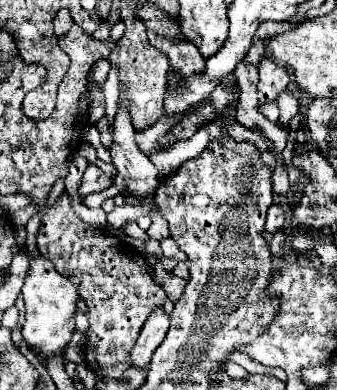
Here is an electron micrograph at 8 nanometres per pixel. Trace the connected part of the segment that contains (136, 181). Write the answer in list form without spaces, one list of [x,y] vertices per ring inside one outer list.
[[[120,101],[120,109],[118,109],[118,115],[116,115],[116,121],[114,121],[114,143],[110,147],[110,153],[112,153],[112,165],[118,169],[118,175],[114,177],[114,183],[112,187],[108,187],[106,191],[100,191],[100,193],[92,193],[84,199],[84,203],[88,207],[100,207],[104,203],[104,199],[108,197],[116,197],[116,195],[132,195],[136,201],[144,201],[150,205],[150,209],[156,209],[156,203],[154,203],[154,191],[158,189],[158,185],[162,183],[162,175],[160,171],[152,165],[152,161],[138,149],[136,141],[134,141],[134,127],[130,123],[130,117],[128,117],[128,101]]]

